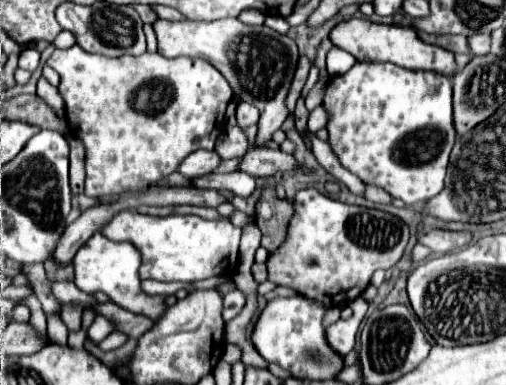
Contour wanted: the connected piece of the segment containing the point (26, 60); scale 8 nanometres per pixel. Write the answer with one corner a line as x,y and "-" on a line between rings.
26,48
18,58
18,66
24,70
30,70
30,72
34,72
38,68
38,64
40,64
40,52
36,48

